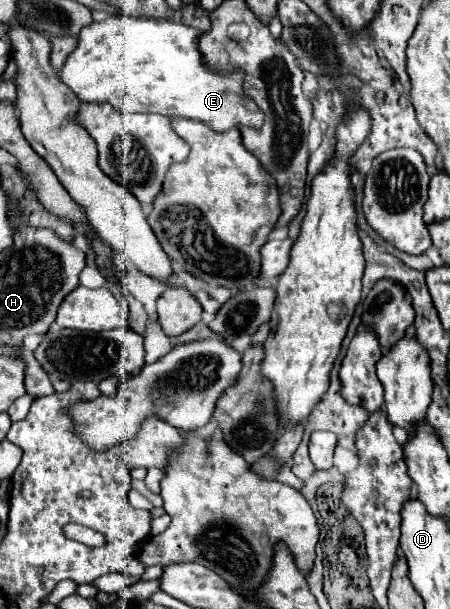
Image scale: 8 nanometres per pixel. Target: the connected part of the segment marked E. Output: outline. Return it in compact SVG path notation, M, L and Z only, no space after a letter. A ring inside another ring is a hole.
M109 16L101 22L93 22L77 36L77 48L65 60L59 70L59 78L77 94L85 104L111 104L115 110L127 112L157 112L163 116L183 116L201 120L215 132L225 132L229 128L263 124L263 114L259 108L243 96L243 72L235 70L229 76L213 74L201 60L197 50L197 30L171 20L143 20L133 16Z

